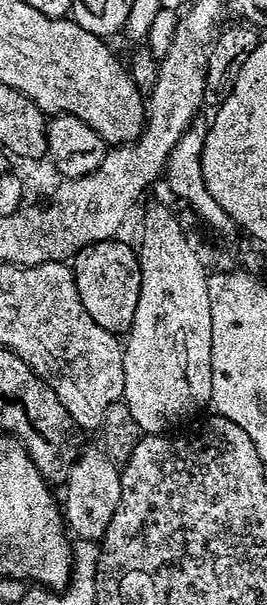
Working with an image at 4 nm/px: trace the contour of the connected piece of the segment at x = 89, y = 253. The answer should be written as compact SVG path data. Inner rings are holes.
M119 241L96 242L94 246L87 247L82 255L83 263L77 266L77 281L84 305L96 323L112 332L123 332L130 327L141 300L145 275L140 255L139 258L135 255L129 243Z

